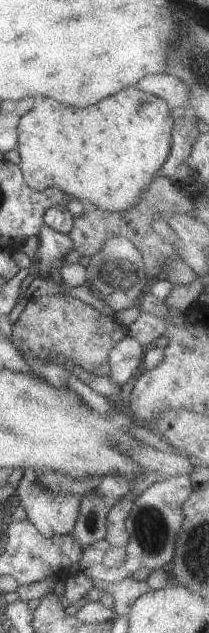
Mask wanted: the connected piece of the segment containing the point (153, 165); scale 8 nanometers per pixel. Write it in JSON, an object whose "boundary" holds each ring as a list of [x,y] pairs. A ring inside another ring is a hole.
{"boundary":[[[127,87],[125,91],[85,109],[66,106],[51,98],[38,99],[35,107],[19,121],[16,149],[21,157],[18,165],[24,181],[35,191],[55,187],[71,198],[79,199],[86,207],[123,213],[139,203],[145,189],[160,174],[168,159],[172,147],[171,132],[179,126],[170,111],[163,99],[143,93],[137,87]]]}

